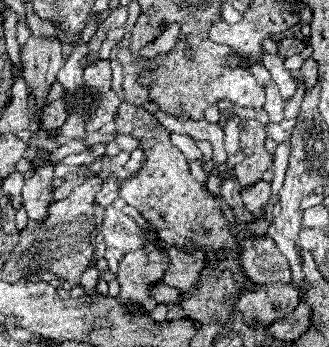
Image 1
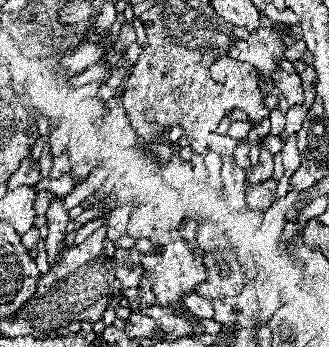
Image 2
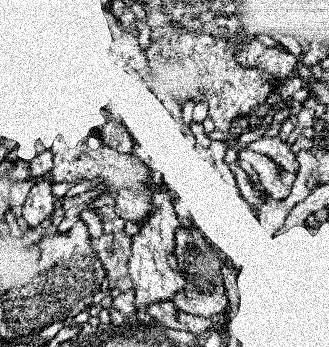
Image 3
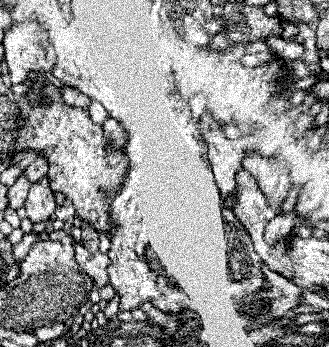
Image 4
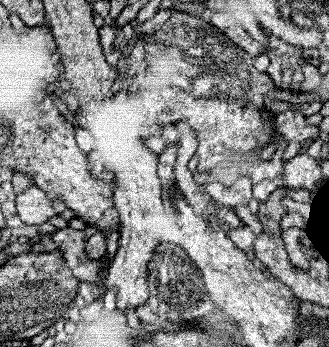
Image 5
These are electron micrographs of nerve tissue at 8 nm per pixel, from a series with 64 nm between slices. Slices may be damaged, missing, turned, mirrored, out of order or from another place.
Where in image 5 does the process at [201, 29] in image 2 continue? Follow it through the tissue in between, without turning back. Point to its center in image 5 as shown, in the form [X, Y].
[191, 71]

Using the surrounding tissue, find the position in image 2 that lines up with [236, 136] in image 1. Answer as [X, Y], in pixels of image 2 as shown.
[247, 147]

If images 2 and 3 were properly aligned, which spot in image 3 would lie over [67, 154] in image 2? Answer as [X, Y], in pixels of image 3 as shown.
[55, 151]

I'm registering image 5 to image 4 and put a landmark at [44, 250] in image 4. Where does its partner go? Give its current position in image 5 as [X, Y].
[32, 260]

